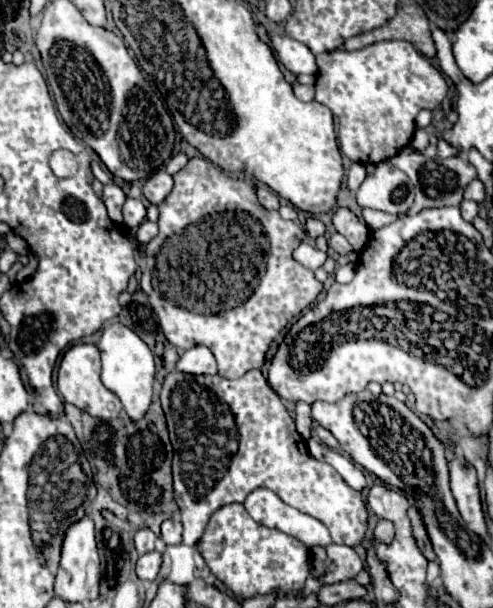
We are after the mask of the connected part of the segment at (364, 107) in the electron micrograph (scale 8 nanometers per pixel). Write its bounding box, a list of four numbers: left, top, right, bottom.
[316,40,448,164]

